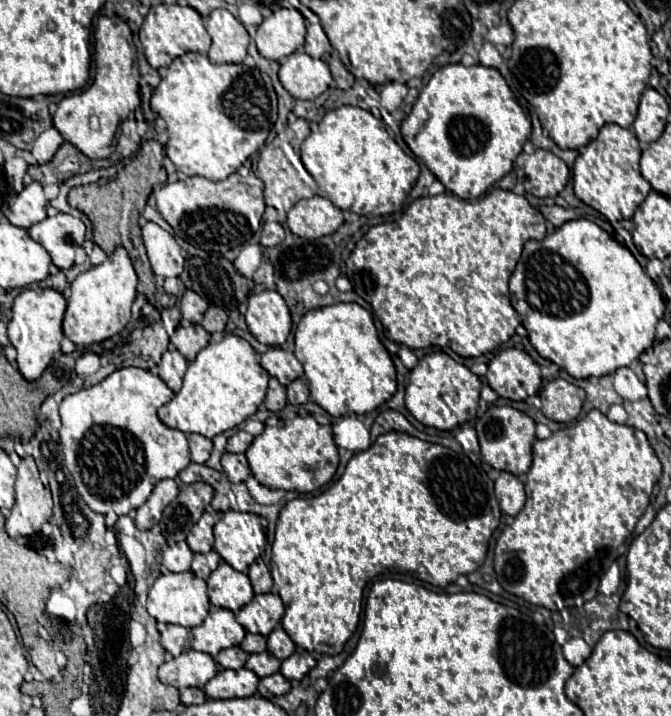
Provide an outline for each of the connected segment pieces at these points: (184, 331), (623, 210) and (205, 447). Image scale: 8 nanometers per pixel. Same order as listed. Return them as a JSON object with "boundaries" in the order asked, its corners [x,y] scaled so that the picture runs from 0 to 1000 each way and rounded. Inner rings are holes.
{"boundaries":[[[[285,453],[282,458],[264,458],[255,478],[258,483],[273,494],[279,506],[288,506],[294,492],[303,489],[311,480],[314,466],[300,455],[300,453]]],[[[902,173],[893,190],[872,204],[854,232],[854,263],[857,274],[875,288],[896,296],[911,313],[937,307],[949,288],[964,277],[970,257],[952,240],[955,204],[949,190],[920,173]]],[[[282,606],[282,626],[285,626],[285,645],[291,648],[306,648],[314,634],[314,615],[300,609],[300,606]]]]}

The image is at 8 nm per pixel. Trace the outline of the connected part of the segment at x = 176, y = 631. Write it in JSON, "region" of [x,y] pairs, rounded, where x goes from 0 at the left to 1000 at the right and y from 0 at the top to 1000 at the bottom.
{"region":[[[240,872],[237,883],[240,883],[243,905],[255,911],[258,916],[267,916],[270,911],[282,908],[282,880],[279,877],[261,874],[261,872]]]}

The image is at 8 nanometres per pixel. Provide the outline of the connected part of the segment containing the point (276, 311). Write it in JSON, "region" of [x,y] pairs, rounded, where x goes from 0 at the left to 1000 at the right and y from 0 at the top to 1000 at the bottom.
{"region":[[[395,405],[389,411],[377,411],[371,416],[371,430],[368,430],[368,439],[364,440],[368,447],[368,455],[371,455],[371,464],[389,478],[389,480],[398,480],[398,483],[419,483],[431,464],[435,461],[435,446],[431,430],[425,425],[425,419],[419,416],[416,408],[407,408],[407,405]]]}

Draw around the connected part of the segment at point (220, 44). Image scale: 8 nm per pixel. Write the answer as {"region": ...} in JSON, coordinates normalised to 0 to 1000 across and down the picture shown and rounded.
{"region":[[[335,11],[317,14],[306,28],[308,45],[314,50],[311,81],[320,89],[359,89],[368,78],[371,47],[365,36]]]}

